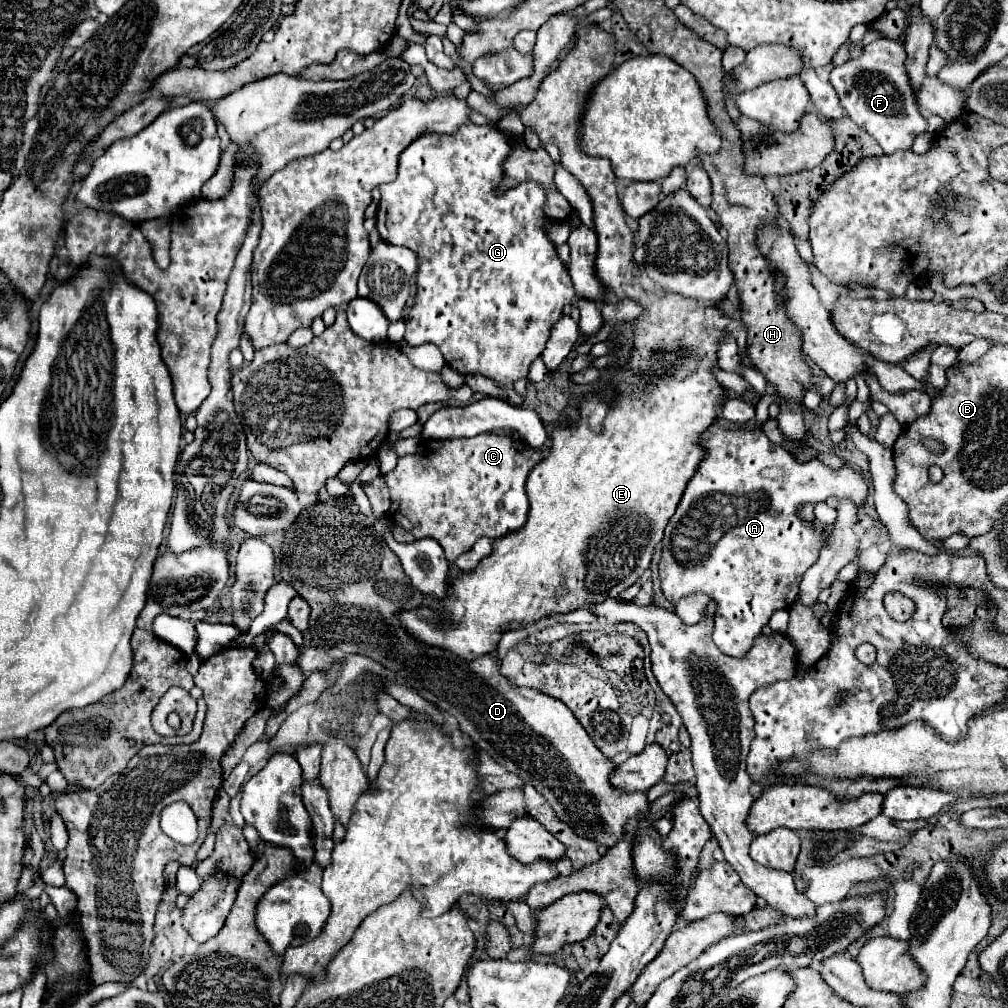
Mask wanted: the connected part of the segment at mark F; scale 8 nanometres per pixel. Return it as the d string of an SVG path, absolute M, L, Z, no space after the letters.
M879 39L863 47L863 53L829 73L829 83L839 95L841 107L851 121L863 127L887 155L909 149L913 139L927 129L925 117L919 113L915 95L905 73L905 47L901 41Z

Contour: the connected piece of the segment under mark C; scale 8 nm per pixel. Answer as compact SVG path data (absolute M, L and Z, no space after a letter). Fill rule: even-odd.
M481 433L469 439L445 439L423 443L417 455L399 457L397 467L391 473L383 475L391 495L391 507L387 513L387 521L393 523L393 517L407 517L407 529L415 535L415 539L433 537L447 553L447 561L453 563L461 553L469 551L479 537L501 537L515 529L519 529L529 511L529 501L525 495L525 481L529 471L543 459L541 451L529 447L523 441L515 441L507 435Z

